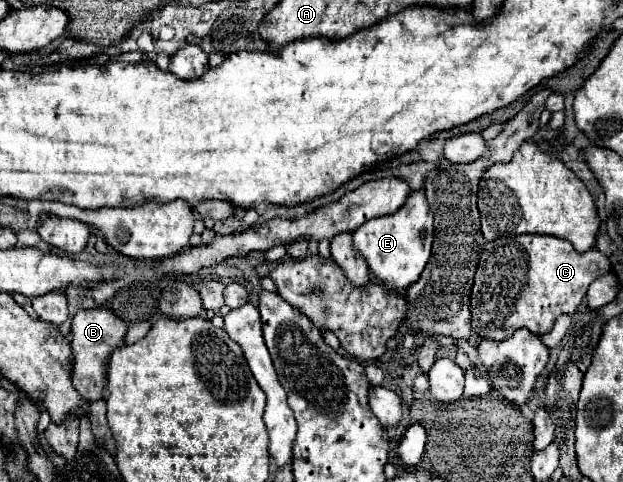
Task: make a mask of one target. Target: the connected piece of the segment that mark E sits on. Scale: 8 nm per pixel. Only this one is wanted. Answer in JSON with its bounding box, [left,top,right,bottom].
[352,191,432,291]

